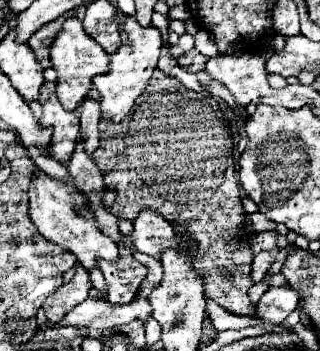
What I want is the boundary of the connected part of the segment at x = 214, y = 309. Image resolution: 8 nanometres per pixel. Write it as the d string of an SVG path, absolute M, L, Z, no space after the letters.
M207 299L207 317L211 321L211 325L217 329L217 331L225 331L225 329L243 329L243 327L263 327L267 331L275 331L275 333L281 333L281 331L287 331L283 325L273 325L273 323L261 323L259 319L255 317L237 317L233 313L227 313L225 309L219 309L219 305L215 305L215 301L209 301Z

